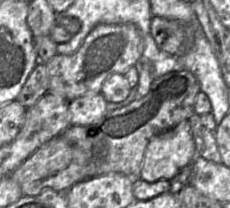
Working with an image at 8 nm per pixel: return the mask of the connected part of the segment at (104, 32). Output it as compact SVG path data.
M130 23L98 24L86 36L76 52L56 54L45 63L49 74L49 91L68 102L88 93L99 93L102 83L112 74L123 74L134 66L143 51L143 38Z

